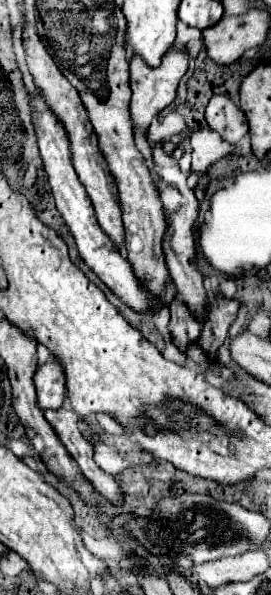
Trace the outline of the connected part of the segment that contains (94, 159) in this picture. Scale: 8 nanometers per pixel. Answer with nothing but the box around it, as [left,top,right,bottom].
[22,21,124,247]

